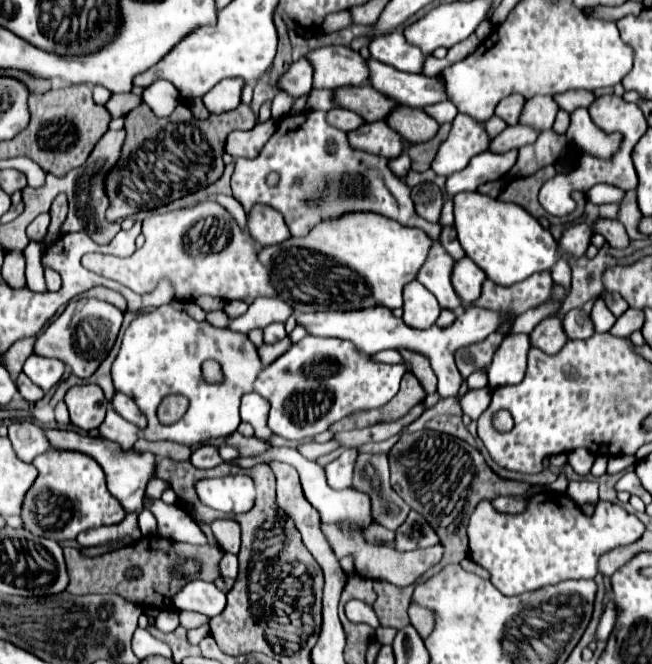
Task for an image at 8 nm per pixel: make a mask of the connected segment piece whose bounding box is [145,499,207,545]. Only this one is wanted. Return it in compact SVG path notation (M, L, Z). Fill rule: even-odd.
M145 499L145 509L149 509L157 519L157 533L173 541L183 541L191 545L205 545L207 539L197 527L195 519L181 505L167 505L161 499Z

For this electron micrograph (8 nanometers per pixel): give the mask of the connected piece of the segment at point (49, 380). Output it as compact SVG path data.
M33 353L33 383L39 385L43 391L49 391L53 385L59 383L65 365L59 359L43 359L41 355Z

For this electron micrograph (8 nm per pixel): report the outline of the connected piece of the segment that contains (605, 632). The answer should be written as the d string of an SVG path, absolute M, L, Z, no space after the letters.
M609 601L597 627L597 641L606 641L609 638L609 633L613 631L613 625L615 625L615 617L617 617L617 609L613 601Z

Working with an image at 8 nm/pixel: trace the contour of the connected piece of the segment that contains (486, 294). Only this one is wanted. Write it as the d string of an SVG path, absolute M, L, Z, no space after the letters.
M549 271L531 275L529 279L515 283L513 287L497 287L497 283L485 279L485 287L481 287L481 299L477 299L477 303L473 305L499 313L503 321L501 327L497 327L497 333L505 335L509 333L515 317L531 307L537 307L537 303L547 301L549 291L553 291L553 279Z

